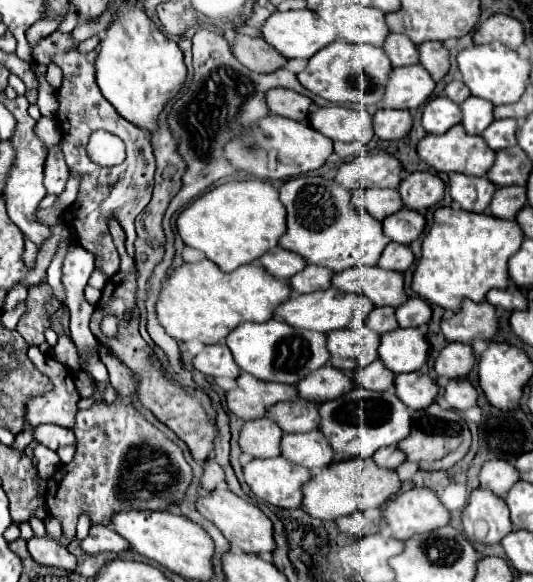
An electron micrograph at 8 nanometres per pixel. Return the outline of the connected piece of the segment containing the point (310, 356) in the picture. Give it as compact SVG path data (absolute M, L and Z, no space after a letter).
M276 318L262 324L256 324L256 322L238 324L226 338L226 344L232 350L240 370L260 380L282 382L282 384L298 384L304 376L328 364L328 358L330 358L326 348L326 334L294 328Z

